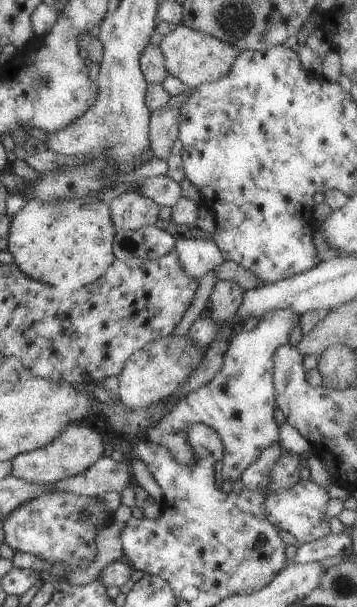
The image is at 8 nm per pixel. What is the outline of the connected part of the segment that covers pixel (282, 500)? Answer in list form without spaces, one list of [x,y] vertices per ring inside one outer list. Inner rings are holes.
[[[298,479],[298,482],[290,488],[267,493],[266,498],[263,500],[262,508],[267,521],[271,525],[292,534],[299,543],[307,543],[330,533],[325,513],[328,499],[326,488],[317,486],[310,479]]]

